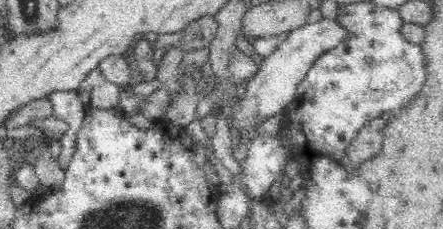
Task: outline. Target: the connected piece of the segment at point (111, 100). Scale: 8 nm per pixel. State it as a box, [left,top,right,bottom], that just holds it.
[76,68,124,108]

